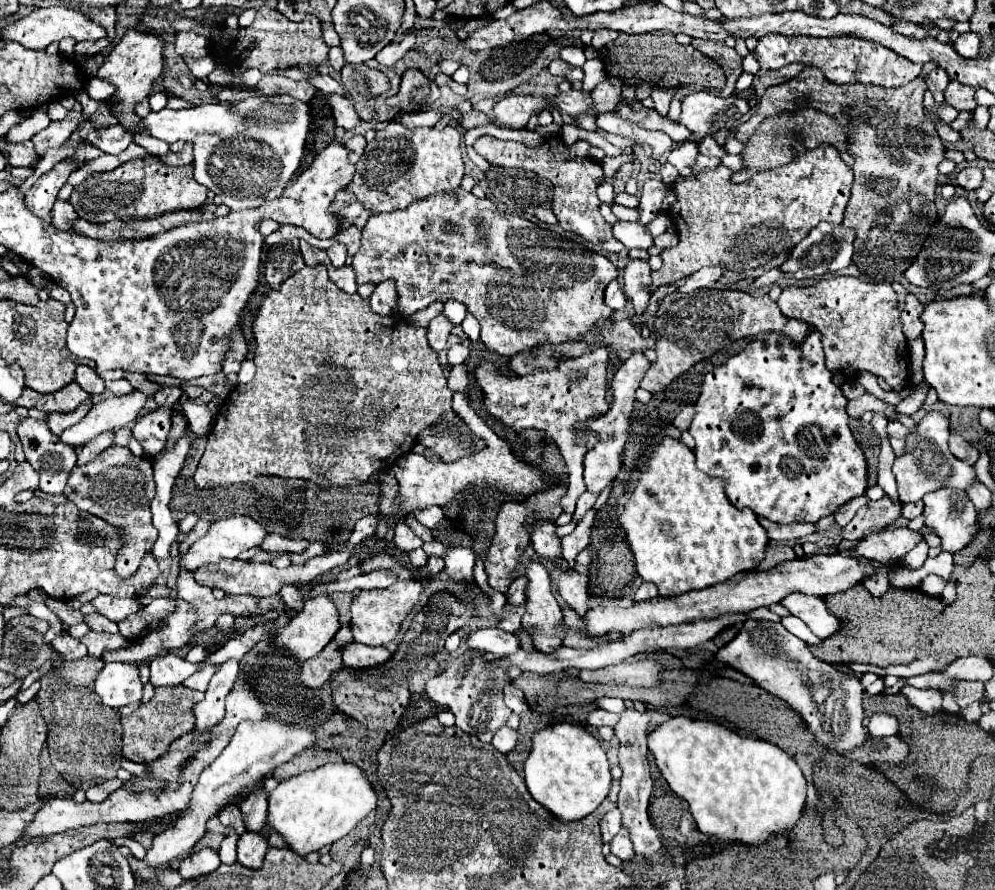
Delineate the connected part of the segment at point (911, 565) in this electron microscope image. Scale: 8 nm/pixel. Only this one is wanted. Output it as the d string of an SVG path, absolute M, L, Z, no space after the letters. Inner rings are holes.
M920 541L914 549L910 549L906 553L906 557L900 559L900 567L904 567L904 569L920 569L924 565L926 557L928 557L926 553L928 553L928 545L926 545L926 541Z

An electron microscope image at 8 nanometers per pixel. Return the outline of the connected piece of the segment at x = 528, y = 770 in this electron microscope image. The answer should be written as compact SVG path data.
M556 723L534 735L532 751L524 763L524 781L526 781L526 787L532 795L532 799L538 801L542 807L546 807L552 815L556 815L564 823L578 821L578 819L590 815L606 799L606 795L612 787L610 765L608 765L606 753L600 747L598 739L592 737L582 727L572 725L572 723Z

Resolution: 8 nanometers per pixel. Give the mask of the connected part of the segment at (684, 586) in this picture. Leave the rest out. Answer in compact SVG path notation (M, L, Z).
M666 437L646 459L646 469L638 471L634 493L620 515L632 553L636 557L636 569L642 581L650 581L658 587L660 597L676 597L694 589L706 589L716 583L724 583L730 577L752 571L764 559L768 535L750 509L734 509L724 495L724 481L708 477L698 471L694 453L682 445L682 441Z

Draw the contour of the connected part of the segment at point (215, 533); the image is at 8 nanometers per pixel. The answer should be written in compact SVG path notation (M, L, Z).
M242 515L228 517L228 519L222 519L222 521L212 523L210 529L208 529L208 533L206 533L202 539L198 539L198 541L188 549L186 555L180 557L178 565L180 565L180 569L196 571L196 569L200 569L200 567L204 567L204 565L214 565L214 563L218 563L220 559L236 559L242 551L252 549L252 547L258 547L264 537L266 537L266 529L264 529L260 523L256 523L254 519L242 517Z

